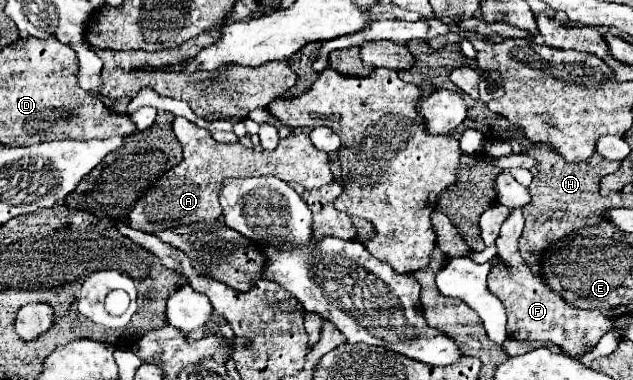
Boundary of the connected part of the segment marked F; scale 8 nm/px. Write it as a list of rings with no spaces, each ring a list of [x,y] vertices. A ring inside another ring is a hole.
[[[521,208],[513,210],[501,226],[501,234],[497,238],[497,258],[499,264],[491,268],[487,286],[489,290],[503,302],[507,310],[507,334],[513,340],[547,340],[559,346],[567,356],[579,360],[583,354],[591,352],[599,338],[613,330],[613,320],[605,318],[597,310],[581,310],[563,300],[561,294],[553,292],[543,278],[535,276],[519,254],[517,240],[523,232],[523,212]]]

